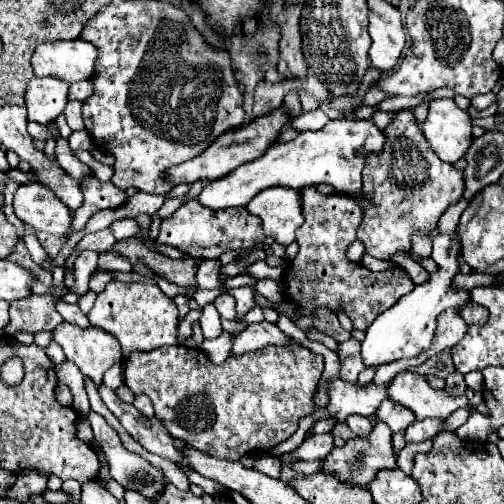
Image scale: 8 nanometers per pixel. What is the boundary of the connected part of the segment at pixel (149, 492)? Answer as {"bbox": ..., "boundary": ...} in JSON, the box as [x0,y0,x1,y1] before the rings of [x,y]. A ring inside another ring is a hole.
{"bbox":[91,411,165,499],"boundary":[[[91,411],[91,429],[95,433],[95,441],[103,447],[107,459],[109,459],[109,471],[111,477],[121,483],[125,489],[135,489],[147,499],[153,499],[163,487],[165,487],[165,477],[159,469],[155,469],[149,461],[143,457],[129,453],[123,449],[119,435],[115,433],[113,427],[101,417],[99,413]]]}

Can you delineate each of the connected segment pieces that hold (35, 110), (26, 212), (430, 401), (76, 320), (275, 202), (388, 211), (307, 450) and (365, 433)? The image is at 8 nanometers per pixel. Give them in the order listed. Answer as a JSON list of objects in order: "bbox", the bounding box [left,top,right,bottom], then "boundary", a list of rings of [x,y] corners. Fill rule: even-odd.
[{"bbox":[27,77,69,123],"boundary":[[[33,77],[27,89],[27,113],[29,121],[49,123],[63,113],[67,105],[69,83],[57,77]]]},{"bbox":[13,183,73,237],"boundary":[[[39,183],[21,185],[13,199],[15,215],[37,231],[67,237],[73,231],[73,213]]]},{"bbox":[387,371,469,419],"boundary":[[[401,371],[395,375],[395,379],[387,385],[387,399],[411,409],[417,419],[445,419],[455,409],[469,403],[467,397],[451,397],[445,391],[431,389],[425,377],[413,371]]]},{"bbox":[57,299,91,327],"boundary":[[[61,299],[61,301],[57,301],[57,311],[67,323],[73,323],[73,325],[79,325],[79,327],[89,327],[91,325],[89,319],[81,313],[79,305],[71,305],[71,303],[65,303]]]},{"bbox":[247,187,303,245],"boundary":[[[269,187],[251,199],[247,209],[261,217],[265,235],[281,245],[295,241],[295,231],[303,225],[303,201],[299,191],[289,187]]]},{"bbox":[357,109,463,259],"boundary":[[[411,109],[395,113],[393,121],[383,129],[385,145],[379,153],[365,155],[363,167],[363,195],[357,195],[363,203],[365,217],[359,225],[357,239],[363,241],[369,255],[377,259],[389,259],[395,251],[411,249],[411,235],[421,231],[429,233],[437,227],[443,211],[457,203],[463,195],[463,171],[455,165],[441,161],[427,139],[423,137]],[[371,199],[371,201],[365,201]]]},{"bbox":[279,431,333,463],"boundary":[[[327,431],[323,435],[311,435],[307,437],[301,447],[279,455],[281,463],[291,463],[291,461],[315,461],[327,457],[327,453],[333,449],[333,431]]]},{"bbox":[349,415,373,437],"boundary":[[[351,415],[351,417],[349,417],[349,429],[351,429],[357,437],[369,437],[369,435],[371,435],[371,429],[373,429],[373,423],[369,421],[369,417]]]}]

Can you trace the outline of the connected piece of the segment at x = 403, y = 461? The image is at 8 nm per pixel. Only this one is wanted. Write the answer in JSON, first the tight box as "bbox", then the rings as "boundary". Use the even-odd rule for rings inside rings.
{"bbox":[397,439,435,471],"boundary":[[[427,439],[427,441],[421,441],[421,443],[407,443],[399,451],[399,455],[397,455],[397,467],[401,471],[411,471],[413,469],[413,455],[415,453],[427,453],[427,451],[431,451],[433,441],[435,439]]]}

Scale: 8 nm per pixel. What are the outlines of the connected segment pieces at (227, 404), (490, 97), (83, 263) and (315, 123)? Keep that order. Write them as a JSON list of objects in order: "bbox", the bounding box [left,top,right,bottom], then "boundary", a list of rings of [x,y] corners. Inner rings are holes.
[{"bbox":[123,345,323,461],"boundary":[[[183,345],[159,347],[155,351],[133,351],[123,359],[125,385],[135,395],[147,395],[153,401],[157,419],[175,437],[199,451],[207,451],[217,459],[237,461],[241,455],[251,451],[269,451],[277,443],[289,439],[297,427],[299,419],[315,411],[315,393],[323,373],[323,357],[309,351],[303,345],[271,345],[237,359],[227,357],[225,363],[215,365],[199,349],[189,349]]]},{"bbox":[471,93,495,111],"boundary":[[[485,93],[485,95],[475,95],[475,97],[471,99],[471,105],[473,105],[477,111],[483,111],[483,109],[487,109],[493,101],[495,101],[495,93]]]},{"bbox":[71,251,97,295],"boundary":[[[81,251],[77,261],[75,261],[75,285],[71,291],[77,295],[83,295],[89,291],[89,277],[97,269],[97,253],[91,251]]]},{"bbox":[291,107,329,131],"boundary":[[[317,107],[317,109],[313,109],[313,111],[303,111],[299,117],[295,117],[293,123],[291,123],[291,127],[295,127],[297,131],[321,129],[327,121],[329,121],[327,113],[325,113],[321,107]]]}]

